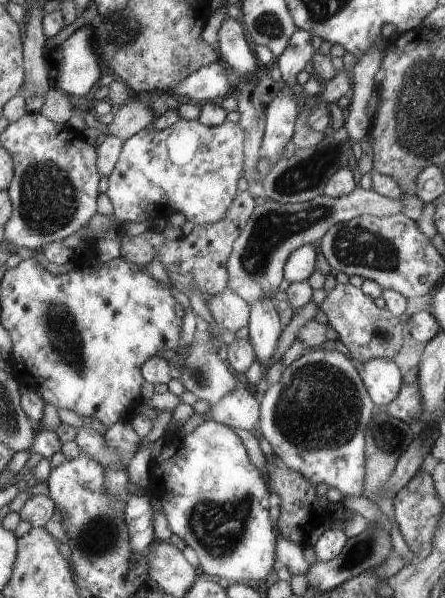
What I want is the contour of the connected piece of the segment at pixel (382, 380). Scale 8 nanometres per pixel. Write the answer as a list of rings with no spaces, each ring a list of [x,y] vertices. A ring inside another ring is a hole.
[[[371,359],[365,365],[358,365],[357,371],[375,408],[388,405],[401,389],[401,373],[392,359]]]

